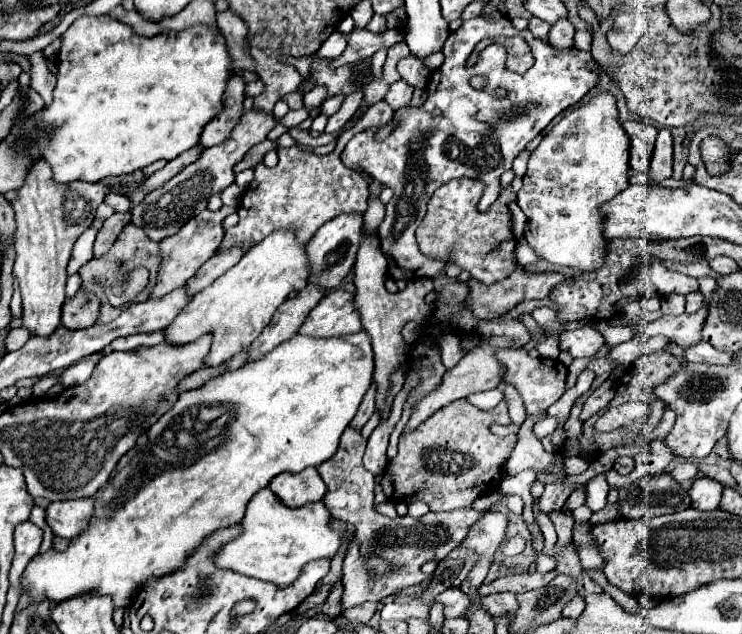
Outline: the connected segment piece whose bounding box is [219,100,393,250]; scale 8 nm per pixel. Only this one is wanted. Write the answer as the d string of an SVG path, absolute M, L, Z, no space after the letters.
M387 102L373 104L359 122L349 128L339 140L331 154L317 156L307 148L285 148L279 150L279 164L275 168L267 168L263 162L259 162L253 172L255 178L247 186L241 206L239 206L239 222L233 228L225 230L225 238L219 246L229 248L235 244L241 244L245 248L251 248L253 244L261 242L265 236L269 236L273 230L281 228L293 228L299 242L311 240L311 236L331 218L345 214L345 212L365 212L367 200L371 196L369 182L363 178L361 172L349 170L341 162L341 152L355 134L361 130L367 130L375 124L385 124L393 116L393 108Z

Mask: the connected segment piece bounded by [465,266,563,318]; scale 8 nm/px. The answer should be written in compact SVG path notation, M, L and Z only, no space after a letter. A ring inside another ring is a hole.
M521 266L505 280L493 284L493 286L485 286L481 282L475 282L475 280L469 280L469 288L471 288L471 294L469 294L468 299L465 304L473 312L475 318L491 318L493 312L495 316L501 316L505 314L509 308L517 306L519 302L523 300L541 300L541 298L547 298L551 294L551 288L557 286L559 282L563 280L561 274L527 274Z

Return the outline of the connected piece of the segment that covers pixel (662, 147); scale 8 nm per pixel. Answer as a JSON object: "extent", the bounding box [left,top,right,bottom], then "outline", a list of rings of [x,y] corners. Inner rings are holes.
{"extent":[649,128,673,182],"outline":[[[663,128],[659,130],[659,136],[657,136],[649,178],[653,182],[661,182],[671,178],[671,174],[673,174],[673,138],[671,138],[671,132]]]}

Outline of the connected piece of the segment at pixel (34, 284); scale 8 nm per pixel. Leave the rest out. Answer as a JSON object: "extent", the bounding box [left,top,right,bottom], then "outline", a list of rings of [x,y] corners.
{"extent":[11,160,107,338],"outline":[[[45,160],[33,162],[25,182],[21,188],[15,190],[17,198],[11,202],[15,210],[15,222],[17,222],[17,232],[15,232],[15,276],[21,288],[21,298],[23,298],[23,328],[29,330],[31,336],[39,338],[49,338],[53,330],[59,328],[61,324],[61,308],[65,302],[65,268],[71,258],[71,250],[77,242],[77,238],[83,234],[83,230],[95,220],[95,210],[103,202],[107,190],[101,184],[89,184],[89,182],[67,182],[59,184],[53,180],[53,170]]]}

